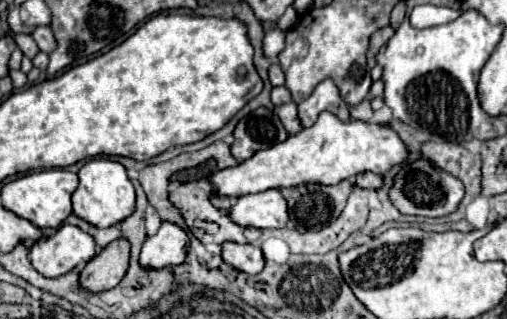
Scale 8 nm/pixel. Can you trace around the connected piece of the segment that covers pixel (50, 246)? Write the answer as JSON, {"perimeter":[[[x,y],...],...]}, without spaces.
{"perimeter":[[[62,225],[54,235],[38,239],[30,249],[32,265],[44,277],[60,277],[94,255],[94,239],[74,225]]]}

